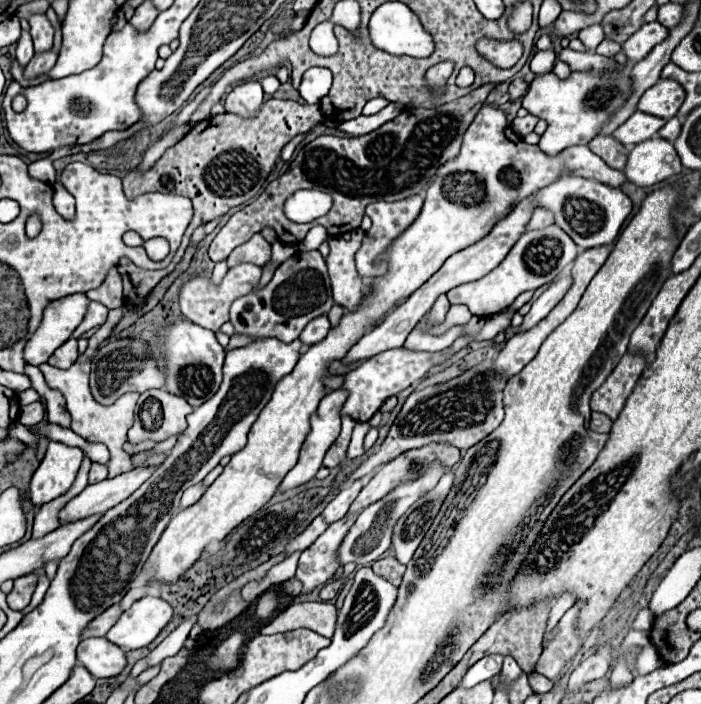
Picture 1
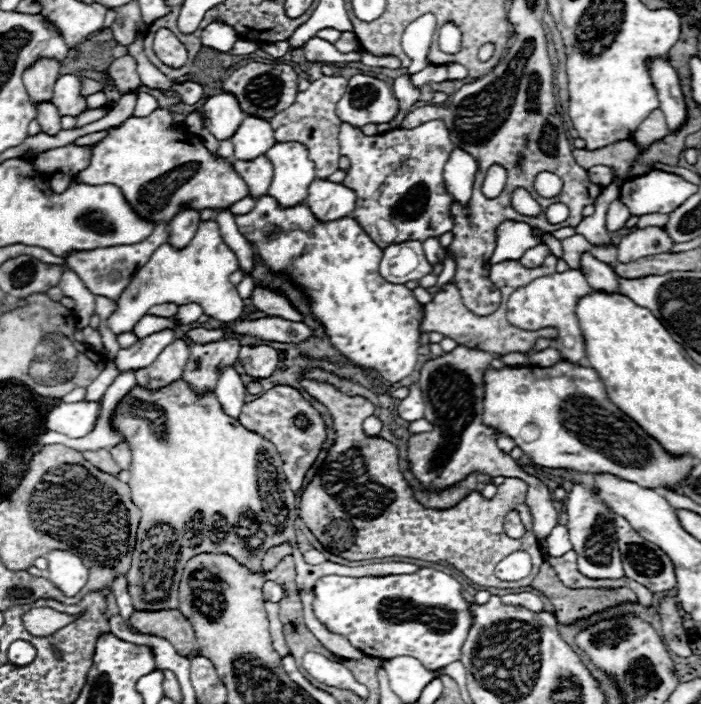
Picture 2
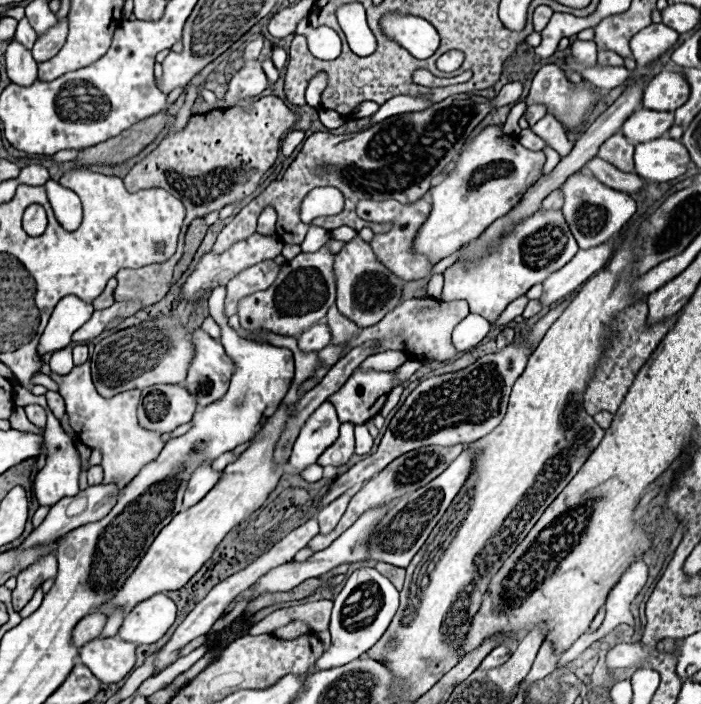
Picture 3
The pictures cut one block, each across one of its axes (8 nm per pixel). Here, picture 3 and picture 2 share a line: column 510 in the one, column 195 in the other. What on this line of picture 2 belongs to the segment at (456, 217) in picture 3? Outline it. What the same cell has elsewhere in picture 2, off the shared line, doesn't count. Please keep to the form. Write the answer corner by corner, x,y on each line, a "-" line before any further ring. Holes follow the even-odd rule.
158,108
146,118
130,116
126,124
98,142
92,150
92,162
78,172
78,180
86,184
116,184
122,188
126,200
150,220
170,220
184,206
202,208
230,208
234,202
248,196
248,184
238,176
232,162
222,156
212,156
198,136
194,138
186,128
168,130
174,122
172,114

